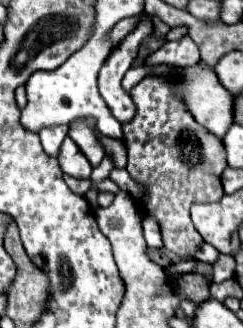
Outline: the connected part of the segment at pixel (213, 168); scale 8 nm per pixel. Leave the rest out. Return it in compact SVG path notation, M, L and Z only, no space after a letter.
M175 72L169 74L151 74L145 76L133 90L131 100L135 104L135 116L123 128L123 142L127 148L127 172L129 176L143 188L143 200L137 204L145 214L153 216L161 226L163 248L181 258L193 258L193 254L201 248L203 238L195 230L189 218L189 206L193 202L217 202L223 198L221 174L227 168L227 156L223 152L223 142L207 132L181 102L181 96L175 94L175 86L179 84L179 76Z

